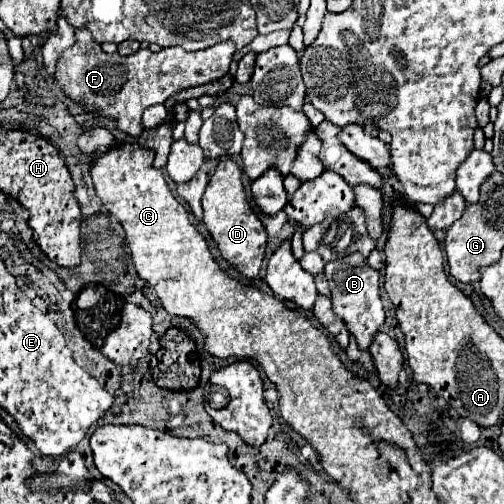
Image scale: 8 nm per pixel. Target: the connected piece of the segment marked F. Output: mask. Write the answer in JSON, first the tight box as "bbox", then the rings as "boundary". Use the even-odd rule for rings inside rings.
{"bbox":[57,28,237,138],"boundary":[[[83,28],[75,30],[75,38],[77,42],[65,50],[57,62],[57,86],[67,98],[81,104],[85,112],[113,120],[117,128],[131,138],[139,138],[143,132],[141,116],[145,108],[153,104],[165,104],[165,100],[175,92],[223,78],[229,72],[233,54],[237,50],[235,44],[227,40],[199,52],[163,48],[161,52],[139,50],[137,54],[119,56],[117,52],[105,54],[101,46],[91,38],[91,34]]]}

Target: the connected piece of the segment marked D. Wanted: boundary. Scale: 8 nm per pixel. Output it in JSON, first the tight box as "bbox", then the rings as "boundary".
{"bbox":[203,158,267,280],"boundary":[[[231,158],[221,160],[215,174],[209,178],[207,190],[203,194],[203,224],[211,234],[211,238],[217,242],[219,252],[229,262],[229,266],[237,268],[249,280],[255,280],[259,276],[265,258],[267,232],[245,198],[245,190],[241,184],[241,170],[237,162]]]}

